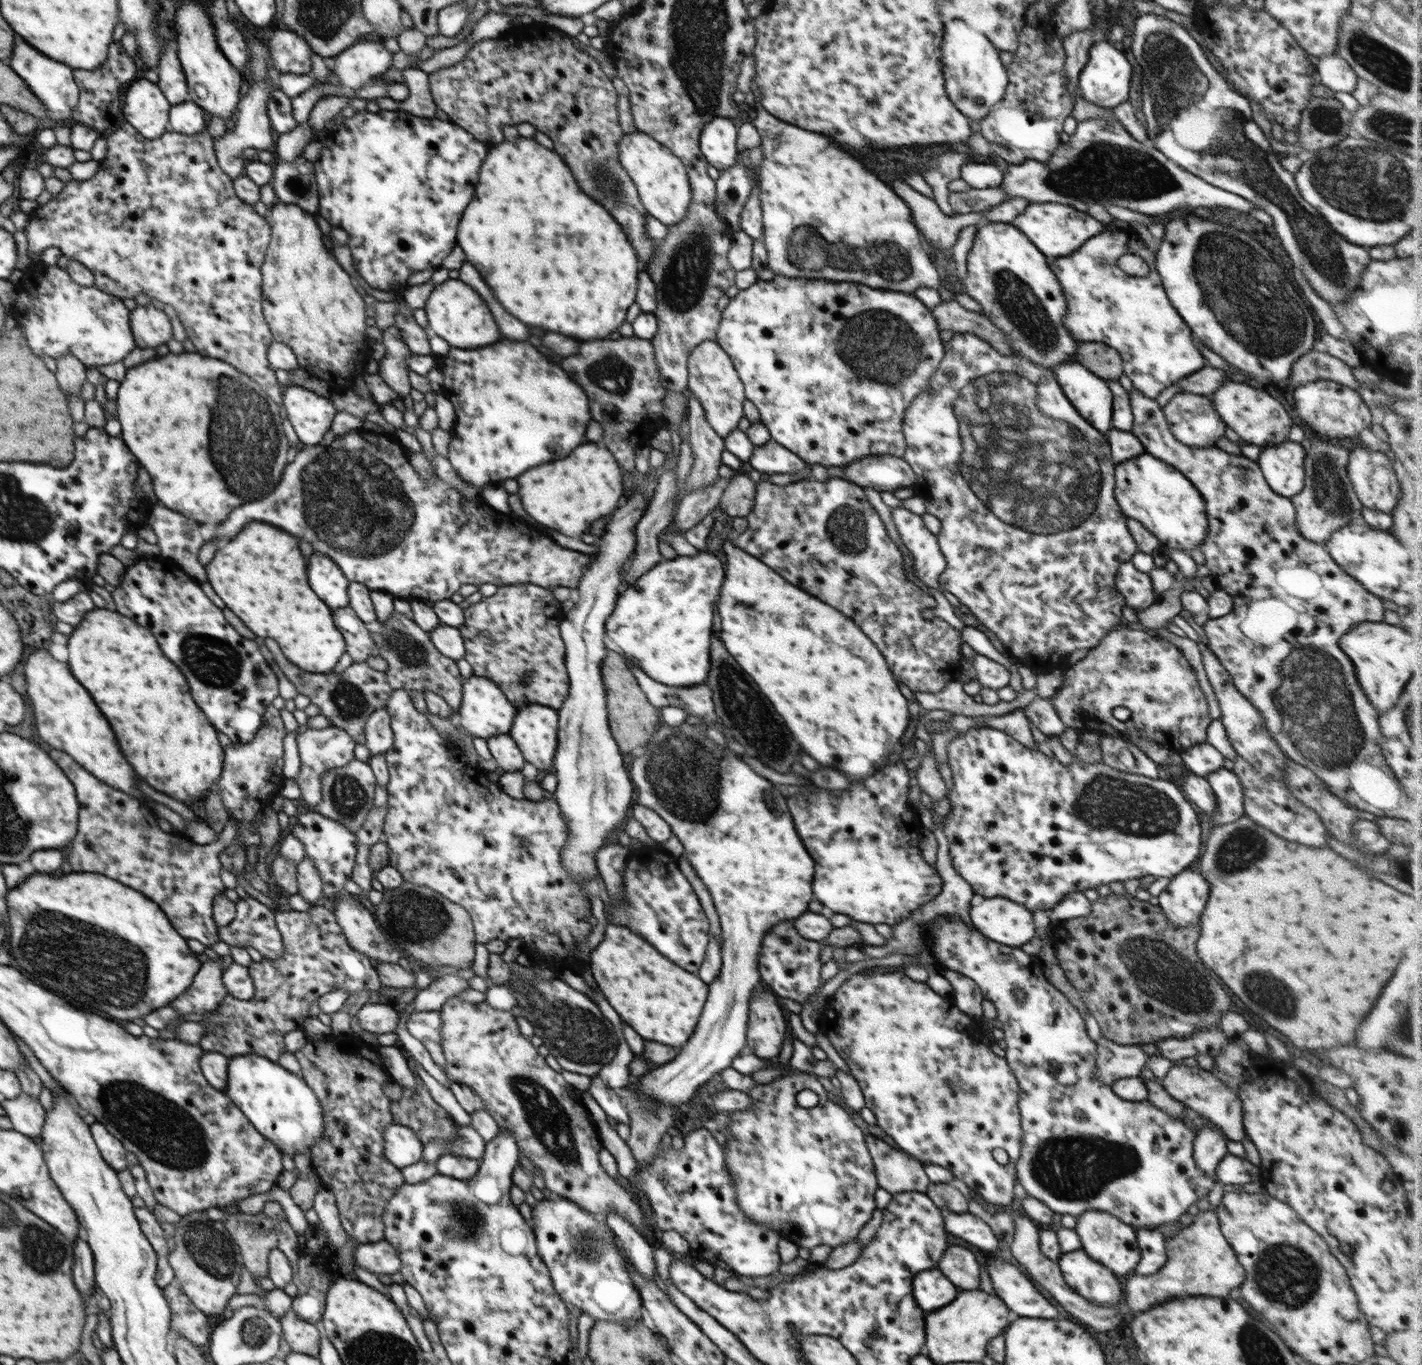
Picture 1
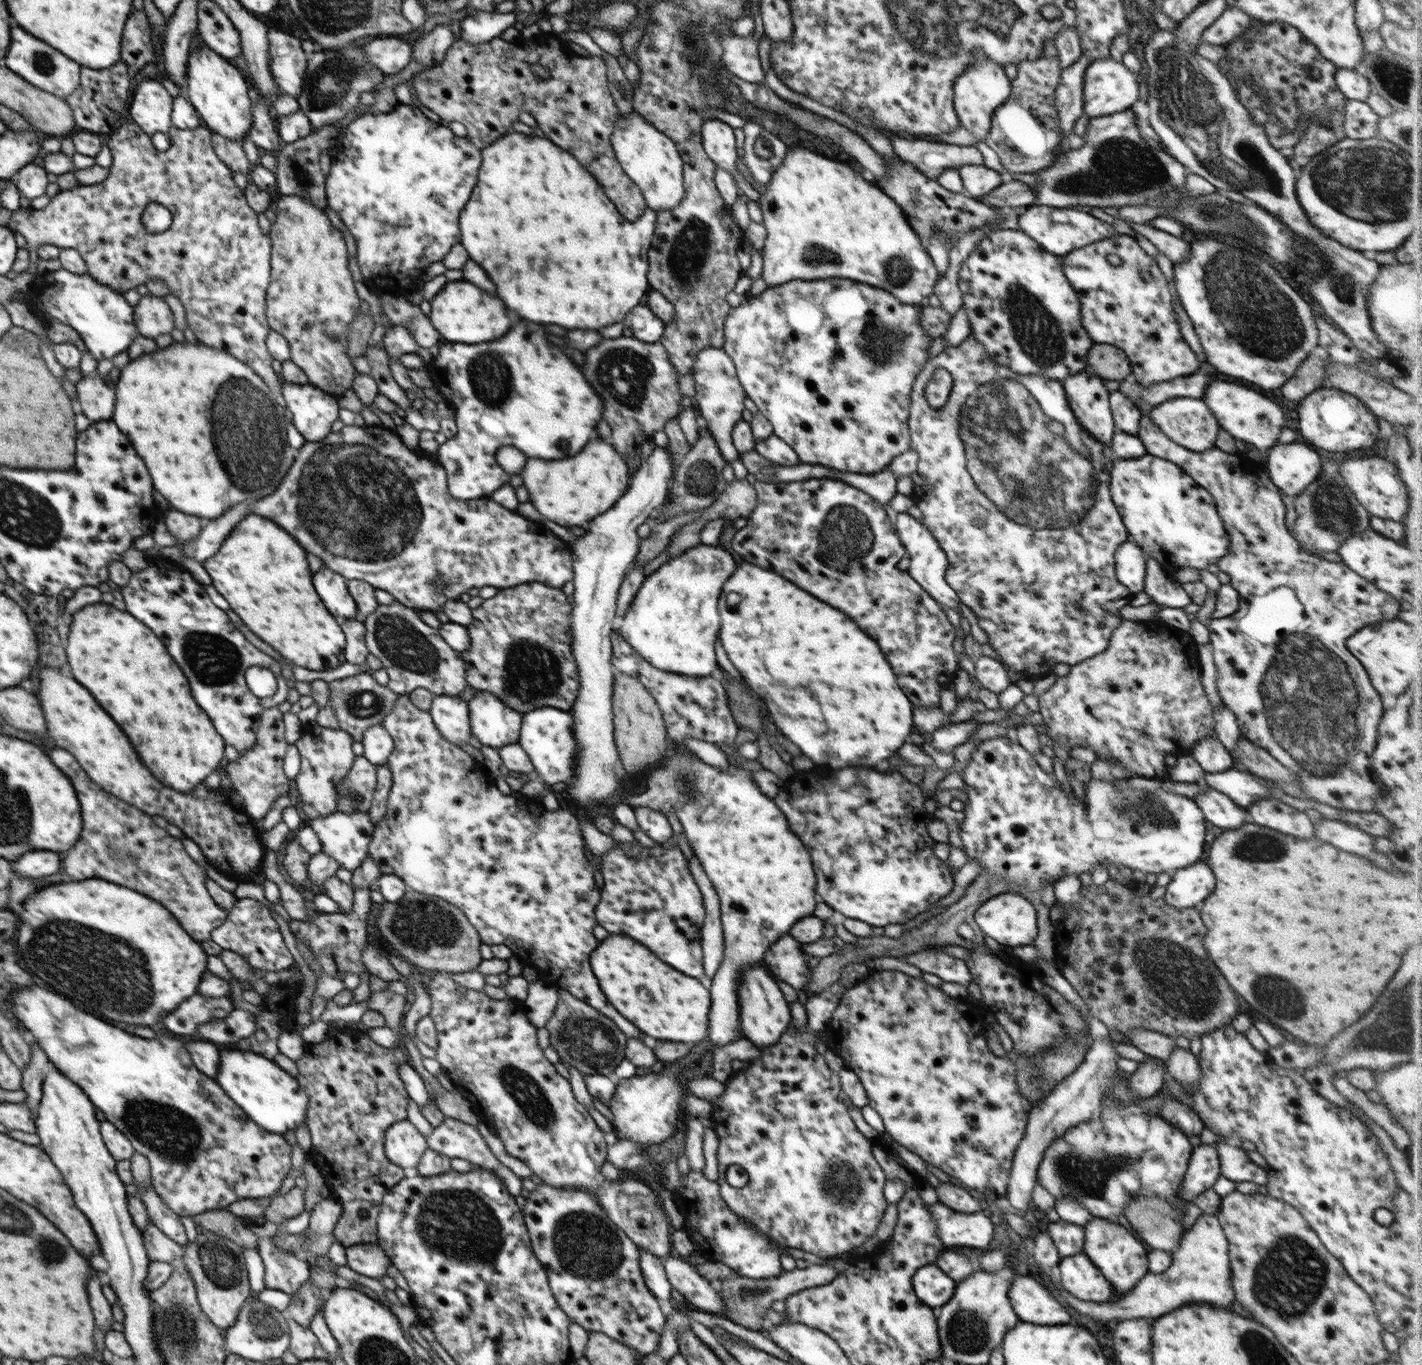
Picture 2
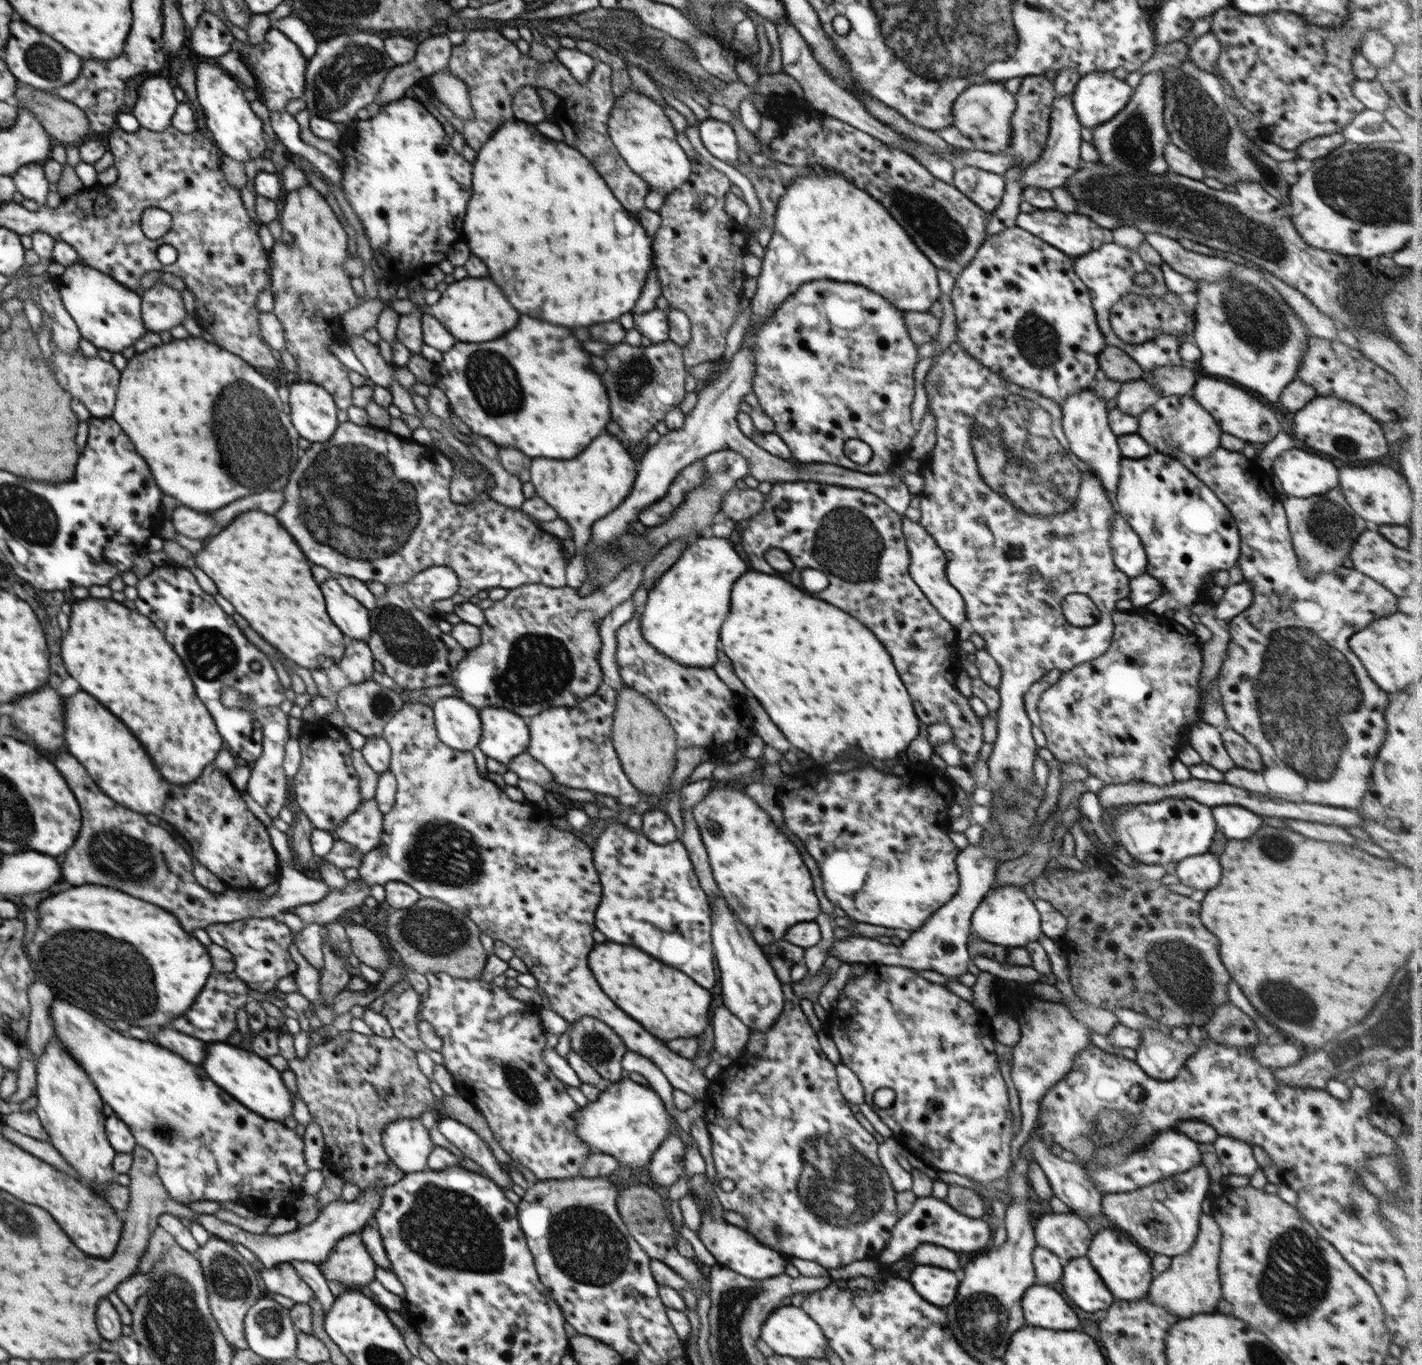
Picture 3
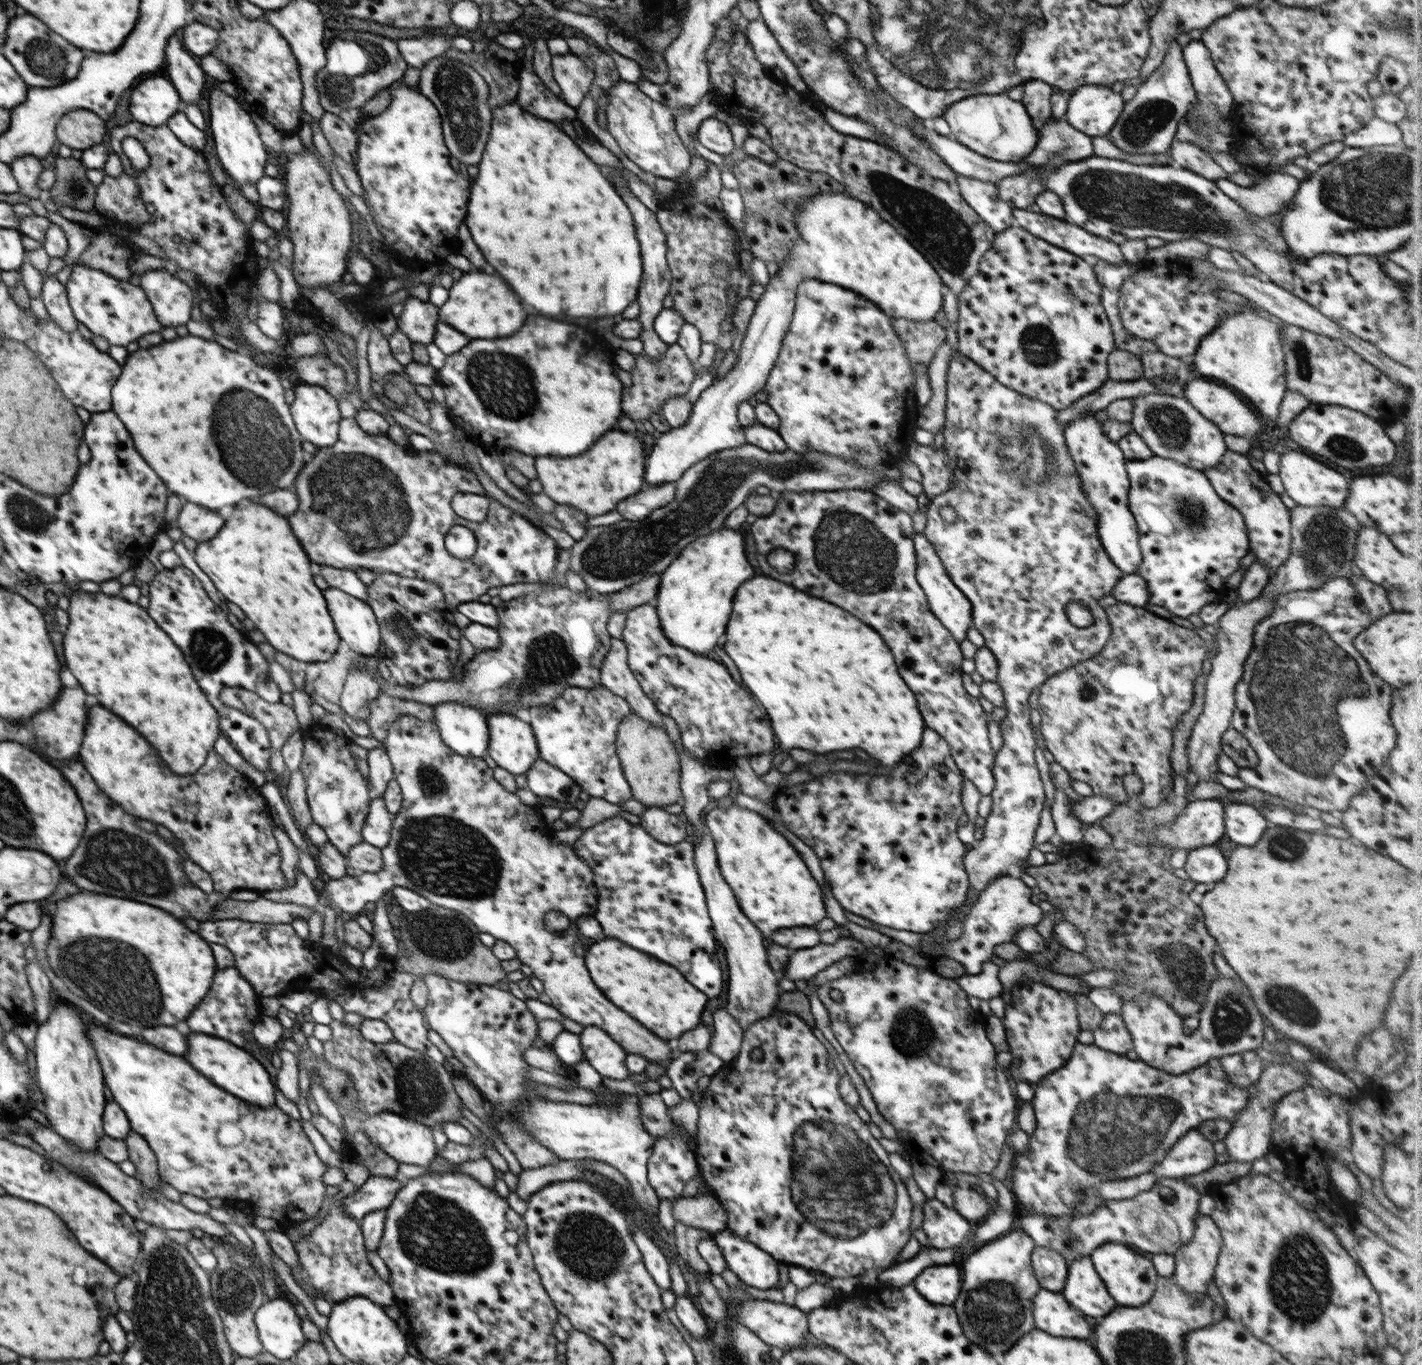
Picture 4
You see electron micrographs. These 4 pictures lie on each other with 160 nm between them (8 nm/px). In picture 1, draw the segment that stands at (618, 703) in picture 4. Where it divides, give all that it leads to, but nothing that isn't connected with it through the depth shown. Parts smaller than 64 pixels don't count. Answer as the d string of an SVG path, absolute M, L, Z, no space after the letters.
M529 705L517 710L512 723L509 736L516 742L522 751L523 757L530 764L534 764L538 770L549 772L553 770L553 762L558 746L559 714L556 709L548 706Z

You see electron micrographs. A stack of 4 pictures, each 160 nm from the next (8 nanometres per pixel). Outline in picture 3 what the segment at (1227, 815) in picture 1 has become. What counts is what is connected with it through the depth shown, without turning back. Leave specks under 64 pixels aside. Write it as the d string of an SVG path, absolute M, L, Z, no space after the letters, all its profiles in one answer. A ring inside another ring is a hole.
M1222 447L1198 460L1180 452L1168 455L1182 462L1228 507L1241 540L1241 555L1235 566L1240 568L1244 581L1248 581L1253 590L1251 606L1225 624L1231 639L1216 684L1220 689L1229 729L1258 749L1263 769L1255 771L1235 766L1224 772L1225 783L1252 794L1263 794L1288 802L1357 810L1369 787L1372 762L1376 760L1386 736L1384 710L1388 706L1388 698L1386 692L1368 678L1362 662L1350 650L1348 640L1359 630L1364 630L1372 620L1394 614L1397 596L1359 570L1344 566L1332 572L1319 572L1314 574L1314 578L1306 578L1306 571L1299 566L1293 549L1283 500L1272 485L1272 474L1258 466L1257 459L1248 460L1241 452L1238 454ZM1272 604L1276 604L1278 610L1282 606L1282 612L1268 612Z

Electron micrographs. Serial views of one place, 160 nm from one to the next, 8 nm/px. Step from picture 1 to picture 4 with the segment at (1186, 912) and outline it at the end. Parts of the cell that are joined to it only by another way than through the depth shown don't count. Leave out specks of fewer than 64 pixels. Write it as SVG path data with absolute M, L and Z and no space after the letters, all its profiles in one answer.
M1218 844L1206 845L1189 851L1184 870L1192 881L1213 886L1226 876L1226 864Z

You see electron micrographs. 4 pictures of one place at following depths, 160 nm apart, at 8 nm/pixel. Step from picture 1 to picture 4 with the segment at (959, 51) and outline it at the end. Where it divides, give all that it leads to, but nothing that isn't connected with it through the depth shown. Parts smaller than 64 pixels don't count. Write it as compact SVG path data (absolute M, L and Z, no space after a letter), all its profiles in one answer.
M1003 94L972 96L951 104L944 112L953 138L970 150L1000 162L1018 163L1037 145L1039 134L1026 107Z

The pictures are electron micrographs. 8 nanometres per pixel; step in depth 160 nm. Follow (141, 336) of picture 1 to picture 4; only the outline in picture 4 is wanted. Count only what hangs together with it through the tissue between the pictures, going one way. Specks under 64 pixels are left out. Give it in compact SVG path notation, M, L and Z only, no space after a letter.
M164 269L146 271L140 287L147 293L153 309L164 326L178 327L191 319L194 291L182 280Z

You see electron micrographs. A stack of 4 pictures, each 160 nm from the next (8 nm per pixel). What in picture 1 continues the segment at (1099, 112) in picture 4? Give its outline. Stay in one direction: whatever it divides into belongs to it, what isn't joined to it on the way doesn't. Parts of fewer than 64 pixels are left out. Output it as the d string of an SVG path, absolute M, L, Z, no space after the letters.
M1108 39L1093 43L1088 62L1079 73L1078 94L1088 102L1112 110L1115 106L1128 101L1132 65L1126 58L1125 51L1116 49Z

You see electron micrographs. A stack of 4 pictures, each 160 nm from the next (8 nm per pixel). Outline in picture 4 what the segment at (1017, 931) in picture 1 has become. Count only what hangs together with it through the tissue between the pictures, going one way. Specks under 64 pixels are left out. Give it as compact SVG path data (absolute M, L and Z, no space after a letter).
M1006 874L993 878L980 891L970 913L965 918L962 935L953 941L948 941L944 955L962 963L968 975L979 973L982 963L993 956L994 947L1002 942L1012 942L1016 931L1023 926L1036 926L1043 919L1043 910L1028 887L1019 876Z

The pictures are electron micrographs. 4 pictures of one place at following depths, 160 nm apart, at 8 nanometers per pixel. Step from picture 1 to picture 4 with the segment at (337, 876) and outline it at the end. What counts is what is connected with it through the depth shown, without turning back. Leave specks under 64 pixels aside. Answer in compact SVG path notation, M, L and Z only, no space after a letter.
M382 797L370 800L368 808L362 831L363 840L382 849L389 843L394 816L386 810Z

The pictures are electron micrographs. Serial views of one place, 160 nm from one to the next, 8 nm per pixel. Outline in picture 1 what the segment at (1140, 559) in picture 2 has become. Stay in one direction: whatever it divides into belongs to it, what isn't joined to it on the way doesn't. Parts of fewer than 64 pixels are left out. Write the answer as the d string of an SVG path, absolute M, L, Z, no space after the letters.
M1132 561L1123 562L1115 574L1115 583L1121 595L1125 598L1125 606L1135 610L1135 616L1142 609L1158 600L1152 589L1149 573L1141 572L1134 567Z

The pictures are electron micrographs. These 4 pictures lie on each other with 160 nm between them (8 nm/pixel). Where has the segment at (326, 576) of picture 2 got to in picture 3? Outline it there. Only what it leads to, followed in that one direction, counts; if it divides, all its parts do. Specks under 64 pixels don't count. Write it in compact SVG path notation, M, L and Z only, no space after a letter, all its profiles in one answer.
M328 578L322 586L326 598L326 610L332 622L345 634L348 640L364 640L371 637L370 610L336 584L334 578Z

